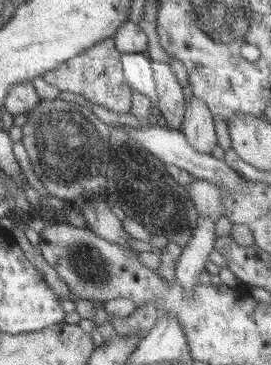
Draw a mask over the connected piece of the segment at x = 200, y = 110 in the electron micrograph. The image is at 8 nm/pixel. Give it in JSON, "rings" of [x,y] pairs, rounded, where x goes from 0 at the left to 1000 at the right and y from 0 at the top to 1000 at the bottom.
{"rings":[[[708,266],[686,277],[679,329],[664,362],[723,416],[775,422],[804,397],[790,351],[790,321],[764,285],[734,268]]]}

